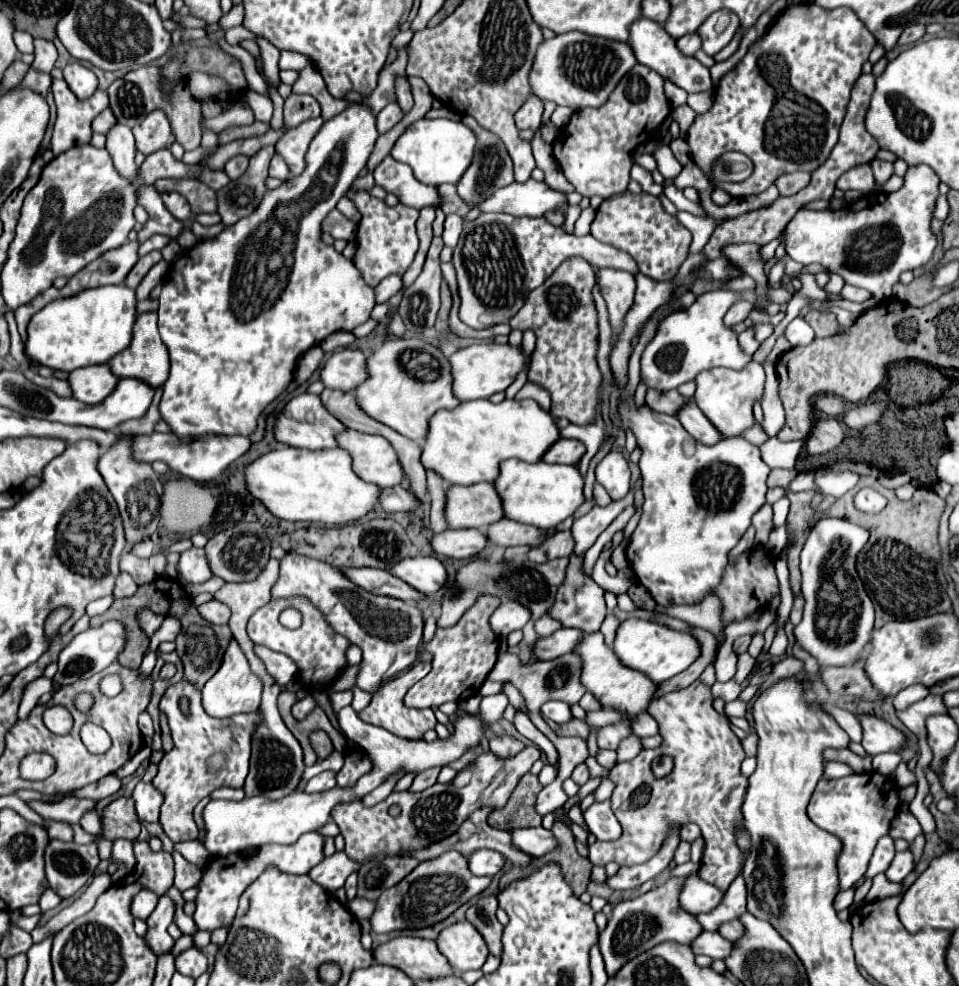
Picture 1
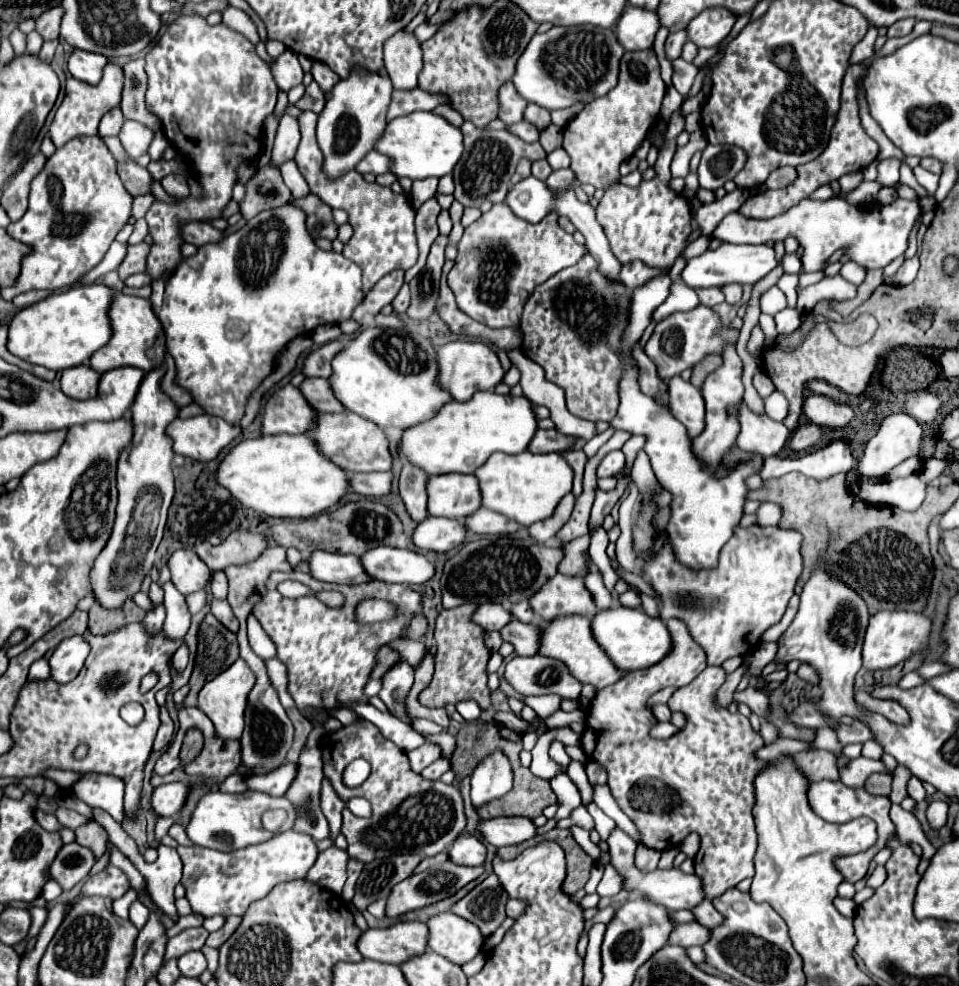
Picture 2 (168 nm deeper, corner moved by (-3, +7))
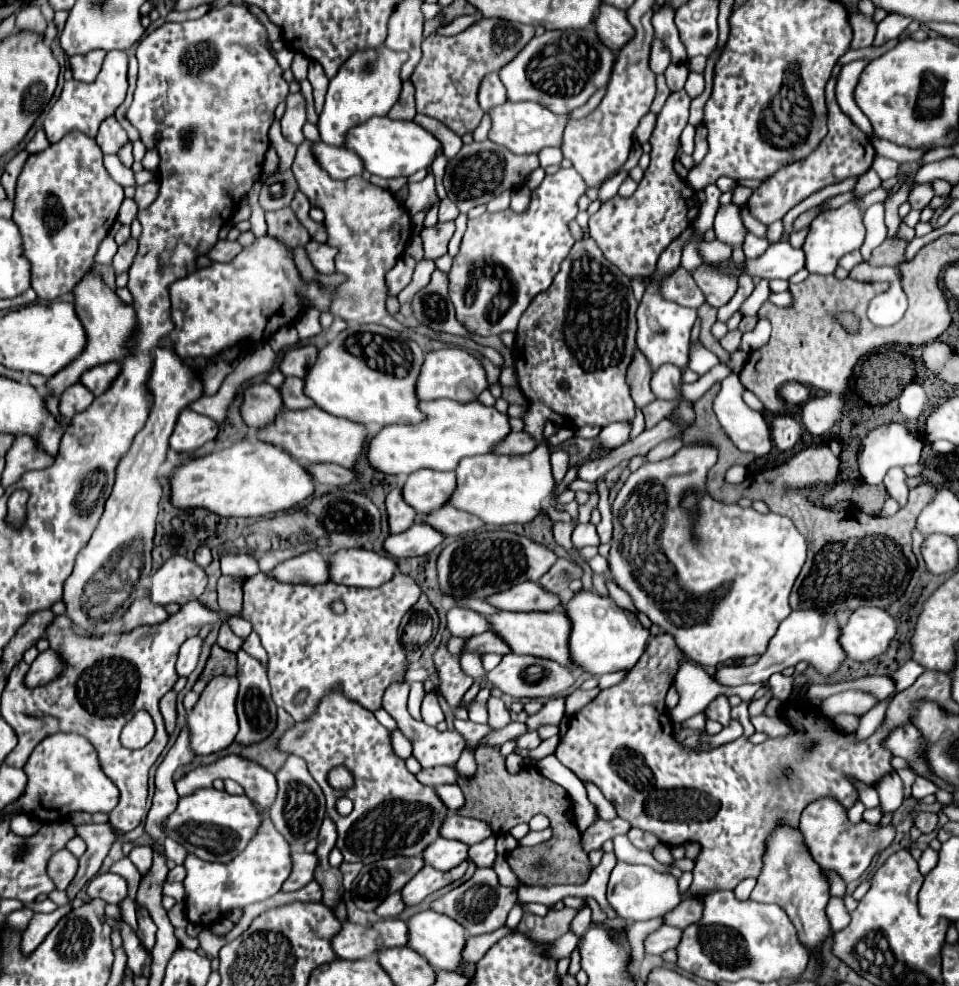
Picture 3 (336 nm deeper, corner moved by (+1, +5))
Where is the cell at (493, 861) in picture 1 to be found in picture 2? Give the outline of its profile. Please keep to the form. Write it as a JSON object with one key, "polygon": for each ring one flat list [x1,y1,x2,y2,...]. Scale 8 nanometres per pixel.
{"polygon":[[462,833,448,849,448,857,456,865,482,865,486,859,486,847,484,843,470,833]]}

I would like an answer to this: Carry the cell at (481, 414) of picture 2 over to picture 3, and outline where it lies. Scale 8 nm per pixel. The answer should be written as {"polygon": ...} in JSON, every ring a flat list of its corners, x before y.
{"polygon":[[438,399,420,403,420,409,428,415,426,421,418,425,388,425,370,441,368,459,374,469,388,475,410,475,418,469,456,471,464,457,492,453,510,435,508,413,500,413,496,407,486,407,478,401,456,403,452,399]]}

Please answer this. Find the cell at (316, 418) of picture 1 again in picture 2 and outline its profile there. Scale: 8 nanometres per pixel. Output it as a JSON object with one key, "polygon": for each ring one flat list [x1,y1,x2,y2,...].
{"polygon":[[284,385,266,403,262,415,262,435,308,433,314,429,314,411,306,405,298,387]]}

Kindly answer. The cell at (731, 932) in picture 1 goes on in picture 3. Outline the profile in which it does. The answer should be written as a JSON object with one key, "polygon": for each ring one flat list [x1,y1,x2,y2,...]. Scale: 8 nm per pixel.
{"polygon":[[702,897,684,899,676,909,664,915,664,923,680,929,686,929,690,923,698,923,698,919,702,919,702,903]]}

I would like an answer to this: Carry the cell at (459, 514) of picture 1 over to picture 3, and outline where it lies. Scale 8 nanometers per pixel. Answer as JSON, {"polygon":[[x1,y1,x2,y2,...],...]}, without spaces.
{"polygon":[[416,471,404,483,404,499,410,507,416,509,420,517,430,515,438,507,444,507,450,501,450,495,456,487,454,473,440,473,440,471]]}

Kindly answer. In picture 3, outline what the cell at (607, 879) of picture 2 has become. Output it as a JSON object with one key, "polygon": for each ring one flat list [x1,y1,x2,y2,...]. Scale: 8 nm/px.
{"polygon":[[584,907,584,909,574,917,574,921,572,921,572,925,570,925,570,931,574,931,578,937,582,937,582,935,588,931,590,921,592,921,592,909,590,909,590,907]]}

